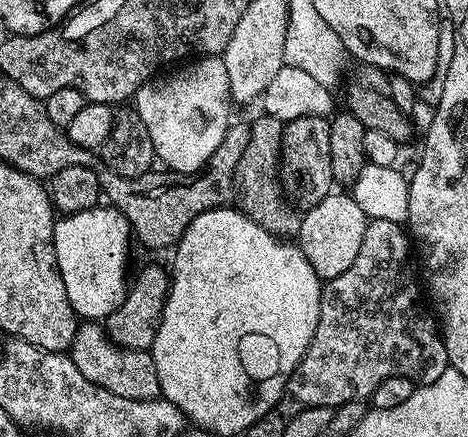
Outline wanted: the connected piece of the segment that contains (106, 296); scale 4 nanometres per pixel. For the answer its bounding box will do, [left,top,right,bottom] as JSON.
[53,205,131,321]

